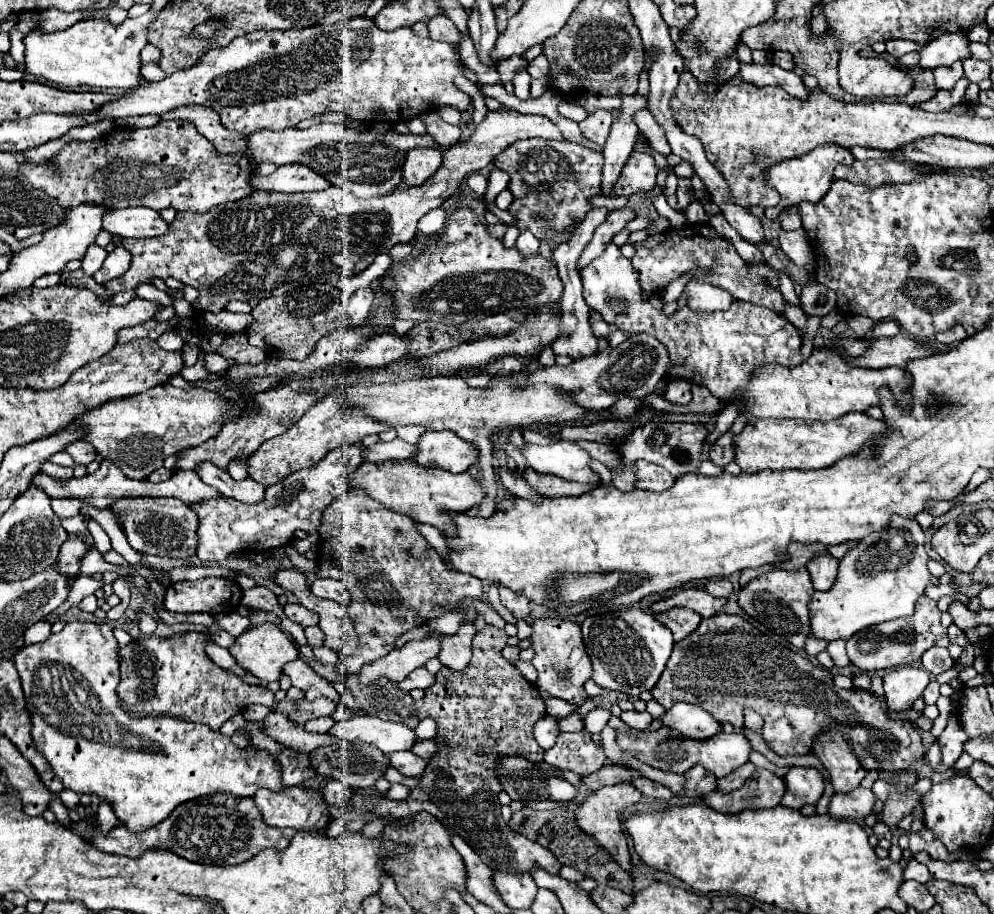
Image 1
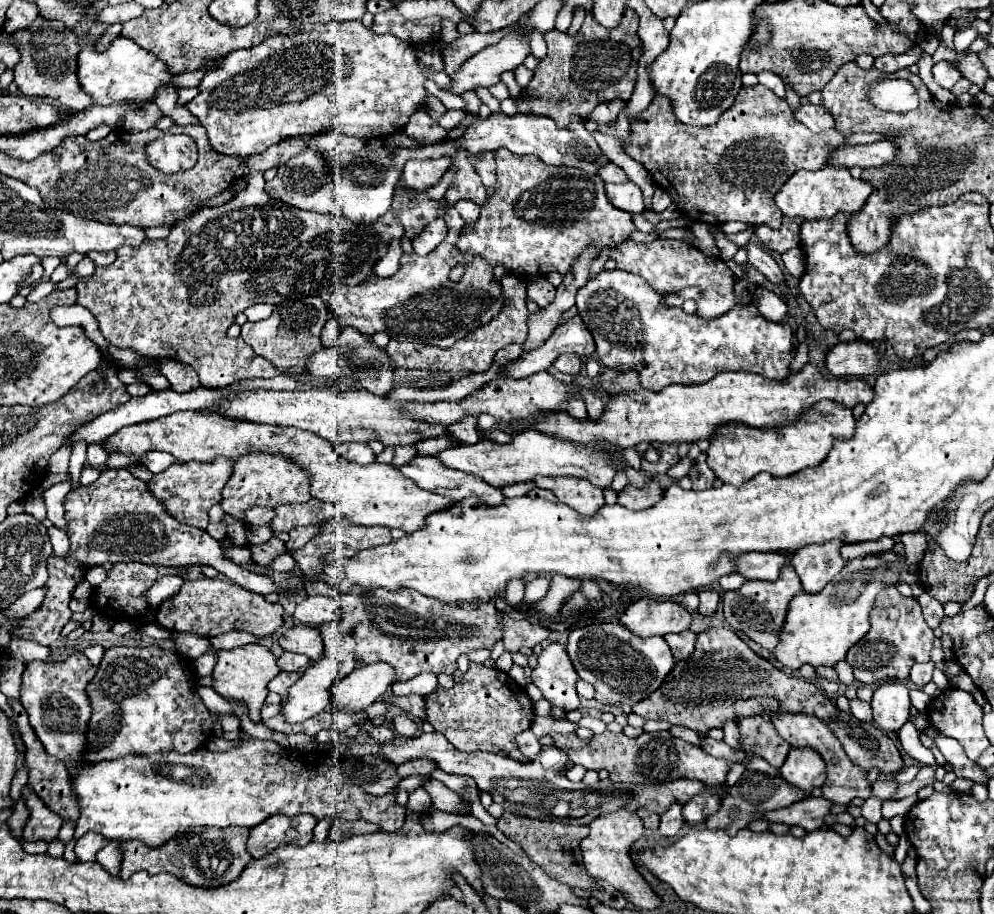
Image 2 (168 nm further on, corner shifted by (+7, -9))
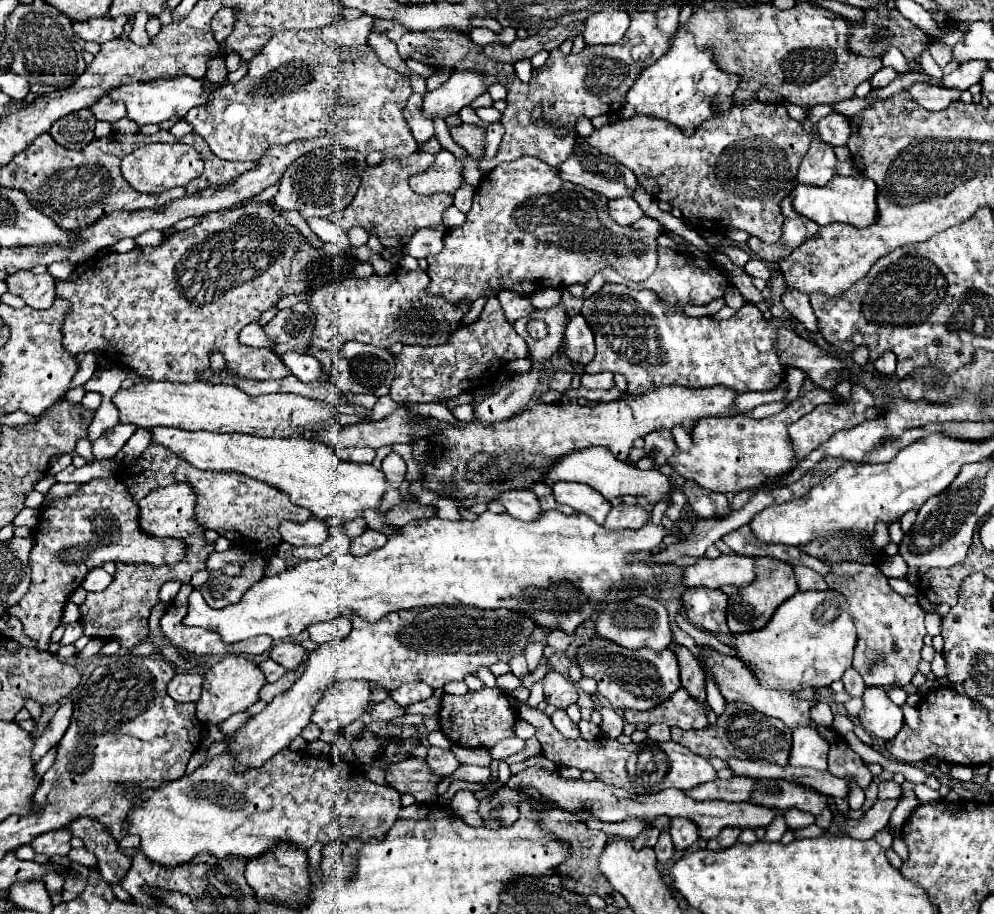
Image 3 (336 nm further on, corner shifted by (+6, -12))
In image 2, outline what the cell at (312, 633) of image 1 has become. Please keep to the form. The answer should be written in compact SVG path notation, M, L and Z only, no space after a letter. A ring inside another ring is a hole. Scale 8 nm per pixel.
M284 652L280 658L278 658L278 668L284 670L284 672L296 672L300 668L306 668L310 664L310 658L308 656L302 656L302 654L288 654Z

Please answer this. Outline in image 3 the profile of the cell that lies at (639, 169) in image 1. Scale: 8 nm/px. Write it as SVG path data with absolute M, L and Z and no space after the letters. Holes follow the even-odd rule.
M619 197L609 201L609 215L615 223L619 225L631 225L637 219L641 219L645 213L643 209L635 203L633 197Z

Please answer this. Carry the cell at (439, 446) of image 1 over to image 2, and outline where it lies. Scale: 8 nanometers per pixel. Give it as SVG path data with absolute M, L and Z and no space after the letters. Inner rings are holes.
M524 430L512 436L508 444L498 444L492 440L480 440L472 446L458 446L448 448L438 454L438 460L446 464L448 468L474 474L484 478L488 484L504 488L518 482L530 482L536 476L574 476L584 478L592 482L598 488L610 488L612 480L618 472L618 466L610 460L610 454L606 450L598 450L594 446L584 446L576 442L564 442L558 438L542 436L536 430Z

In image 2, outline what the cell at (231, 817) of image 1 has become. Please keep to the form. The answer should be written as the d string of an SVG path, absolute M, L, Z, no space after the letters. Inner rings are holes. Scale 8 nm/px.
M192 828L188 836L178 836L178 840L170 840L170 844L162 848L146 848L146 844L138 840L124 842L124 860L120 878L126 880L132 872L146 870L150 874L168 872L190 886L200 888L218 888L226 886L242 874L242 870L250 864L250 854L246 852L246 828Z

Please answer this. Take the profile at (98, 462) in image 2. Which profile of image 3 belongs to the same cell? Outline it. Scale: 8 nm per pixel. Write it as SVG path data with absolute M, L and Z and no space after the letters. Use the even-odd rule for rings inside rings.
M131 423L129 425L115 425L113 429L105 431L95 443L93 443L93 457L95 459L113 459L117 451L127 443L127 439L135 433L137 427Z

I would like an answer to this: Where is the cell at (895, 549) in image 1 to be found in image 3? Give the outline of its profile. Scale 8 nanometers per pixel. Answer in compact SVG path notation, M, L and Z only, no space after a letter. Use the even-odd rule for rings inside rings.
M797 591L791 599L781 603L767 623L767 627L735 637L737 657L743 659L747 667L753 669L759 683L771 689L801 691L803 687L829 687L833 681L841 679L843 671L851 667L853 649L855 649L855 623L849 617L847 601L837 591Z

